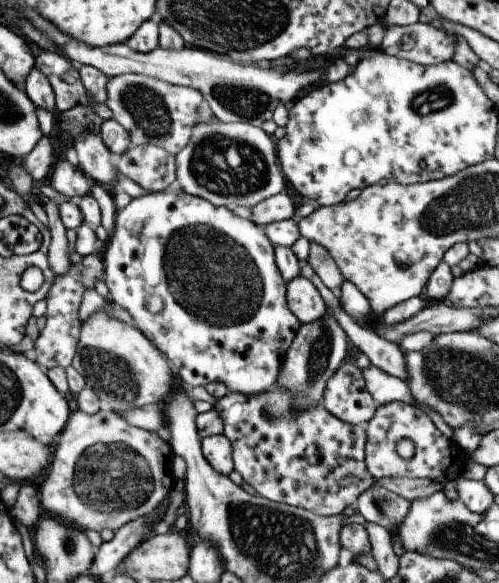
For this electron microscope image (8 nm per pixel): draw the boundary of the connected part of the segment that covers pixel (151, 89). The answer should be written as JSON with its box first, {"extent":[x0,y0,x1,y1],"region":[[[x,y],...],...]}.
{"extent":[104,74,216,156],"region":[[[139,74],[109,78],[104,104],[111,109],[113,118],[129,132],[132,146],[153,144],[174,156],[189,143],[191,131],[197,123],[216,119],[199,91]]]}

